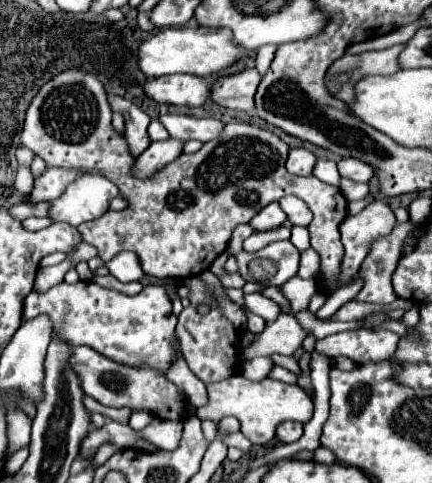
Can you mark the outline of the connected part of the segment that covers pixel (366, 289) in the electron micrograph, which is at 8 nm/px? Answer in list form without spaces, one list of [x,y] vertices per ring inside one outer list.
[[[411,221],[401,223],[389,237],[383,237],[381,241],[377,241],[377,245],[373,245],[369,257],[361,265],[361,275],[365,279],[365,285],[355,297],[357,301],[389,305],[391,301],[397,299],[391,287],[391,275],[401,257],[401,245],[411,229],[413,229]]]

